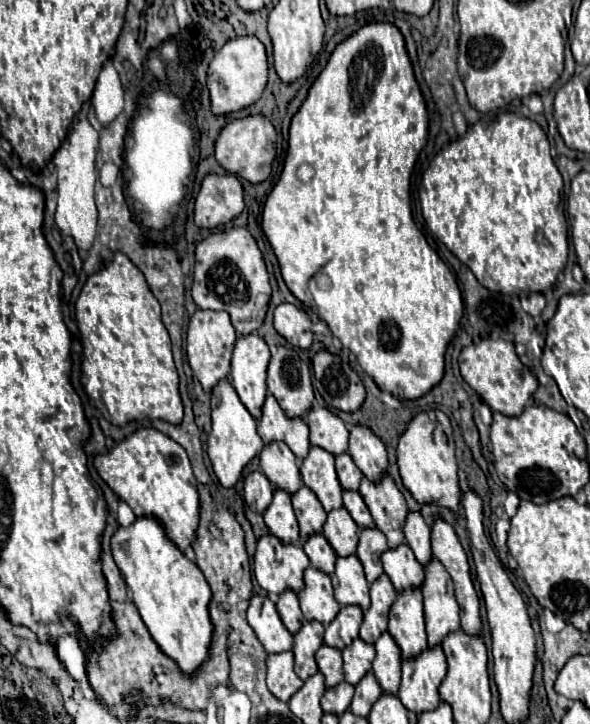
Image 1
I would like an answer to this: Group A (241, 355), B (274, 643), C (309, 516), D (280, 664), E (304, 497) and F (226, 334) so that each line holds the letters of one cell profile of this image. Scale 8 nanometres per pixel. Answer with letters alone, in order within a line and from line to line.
A
B
C E
D
F

